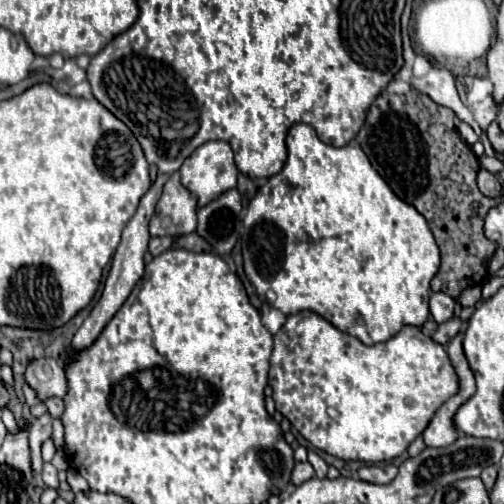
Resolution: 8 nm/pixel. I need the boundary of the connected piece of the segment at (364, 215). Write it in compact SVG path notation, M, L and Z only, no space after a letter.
M294 124L290 128L290 132L288 132L286 146L288 146L288 158L284 162L284 168L278 174L270 176L268 182L258 188L258 192L250 200L248 212L244 216L244 232L242 232L242 240L240 240L242 256L244 256L244 272L250 278L250 282L256 286L258 296L264 298L264 292L268 288L272 288L276 292L276 300L272 302L272 306L278 308L282 314L292 316L292 314L302 312L302 310L312 310L312 312L320 314L322 318L326 318L328 322L332 322L338 330L356 336L358 340L362 340L368 346L378 344L378 342L386 342L388 338L398 334L408 324L424 326L424 322L430 316L430 310L428 310L430 282L436 276L438 266L440 266L440 250L438 250L438 246L434 242L434 236L432 236L432 230L430 230L426 218L412 204L400 200L392 192L392 188L372 168L368 156L362 152L362 148L356 142L350 142L350 144L346 144L342 148L336 148L336 146L324 144L316 136L314 128L310 128L308 124Z

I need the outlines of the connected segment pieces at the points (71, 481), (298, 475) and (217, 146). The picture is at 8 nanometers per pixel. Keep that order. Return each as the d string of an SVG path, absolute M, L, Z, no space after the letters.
M73 468L67 470L67 482L74 493L89 490L88 482Z
M296 462L294 472L292 472L292 484L300 486L302 482L310 480L314 476L314 468L310 466L310 462Z
M214 140L196 148L184 160L180 174L182 184L198 198L198 206L204 206L236 186L238 168L230 144Z

